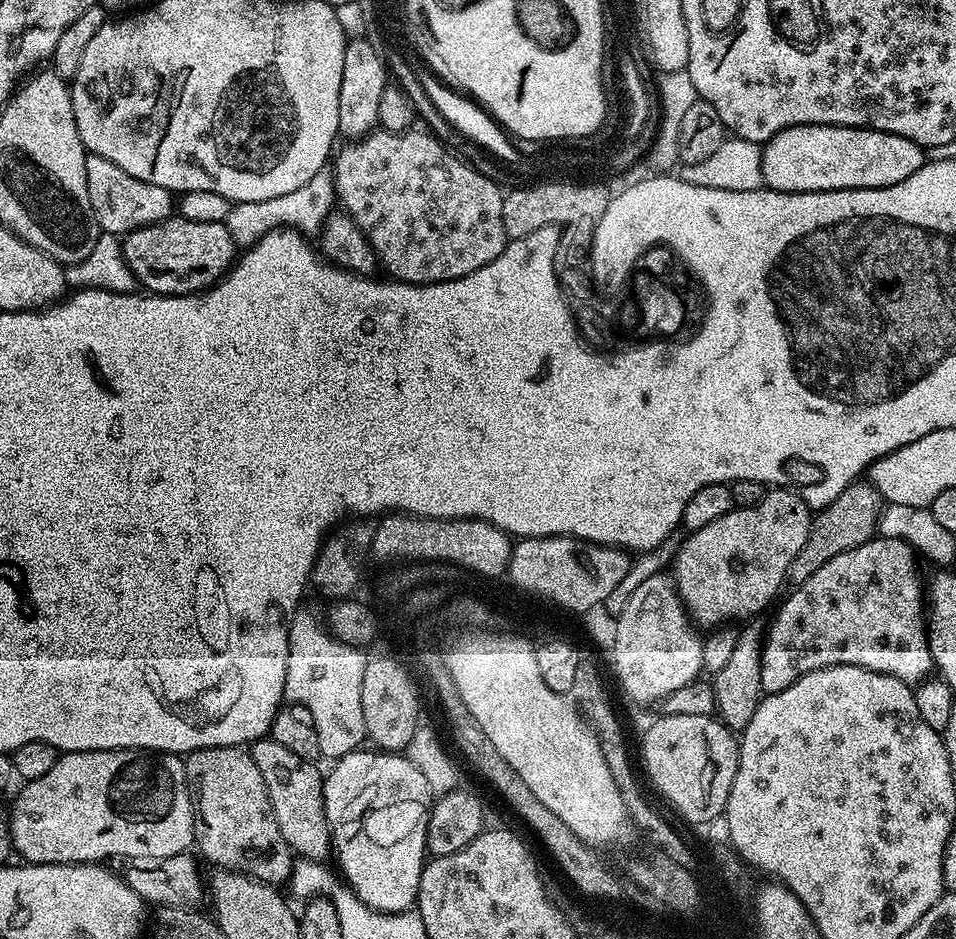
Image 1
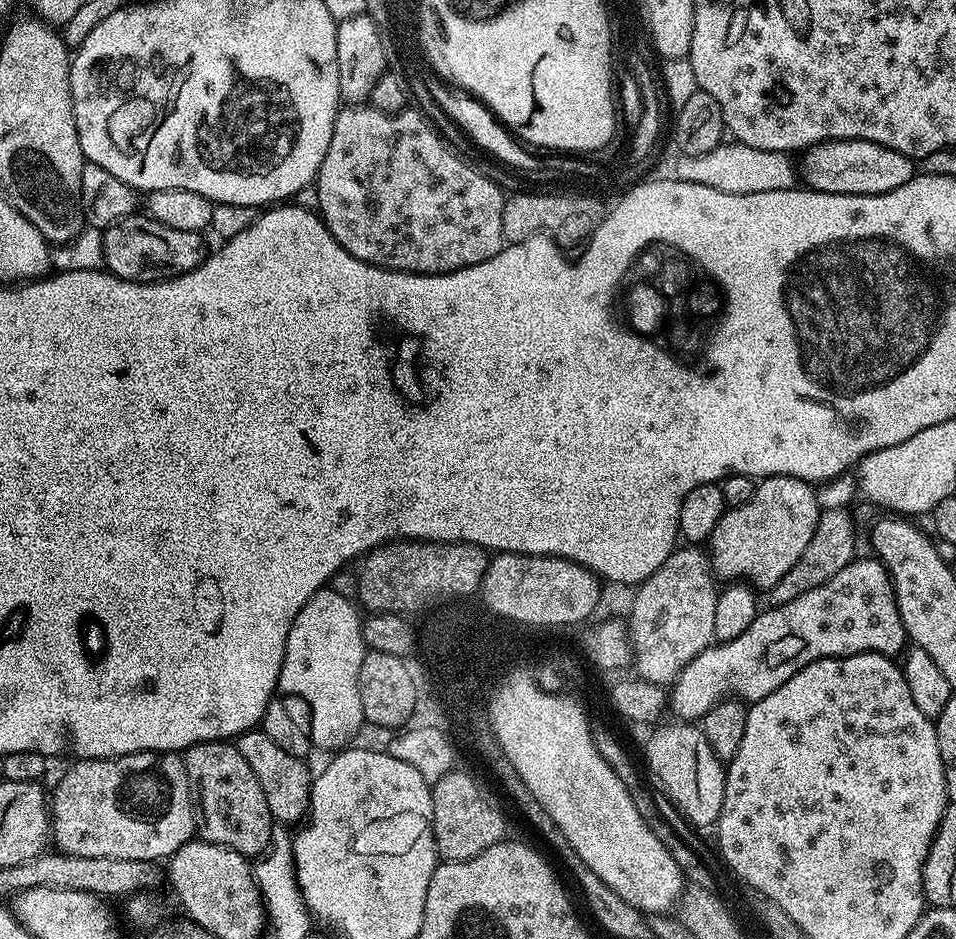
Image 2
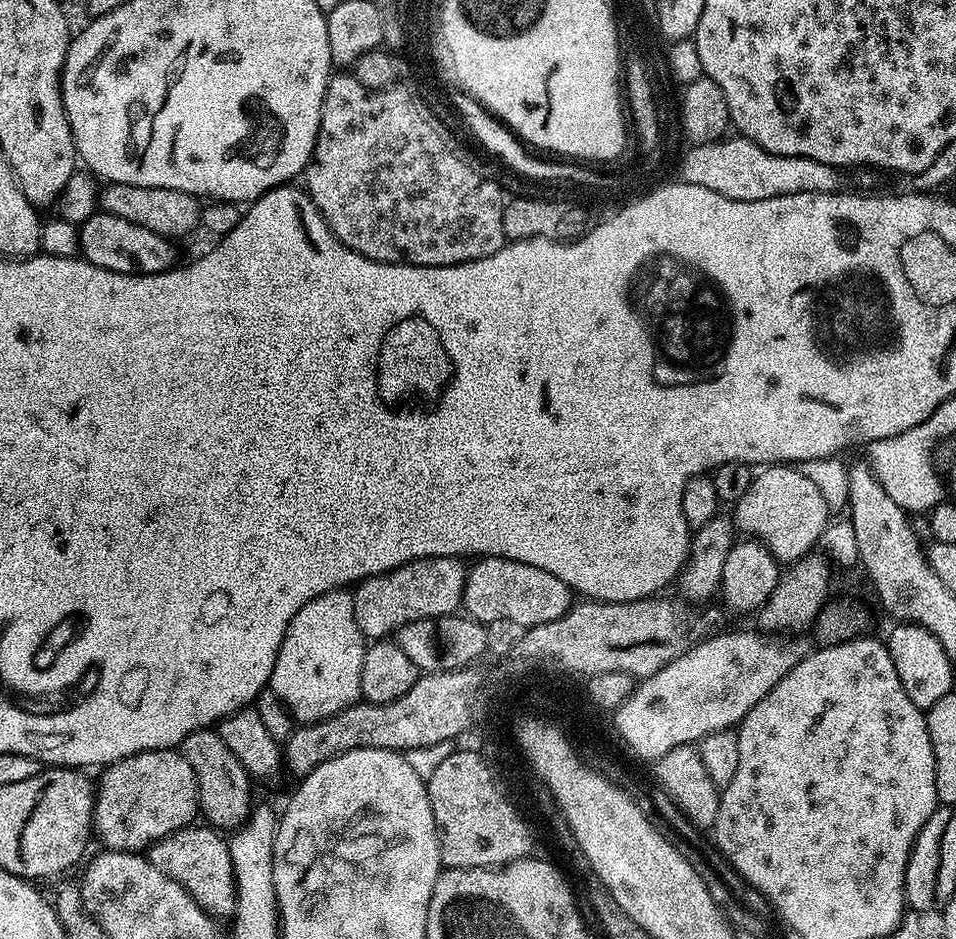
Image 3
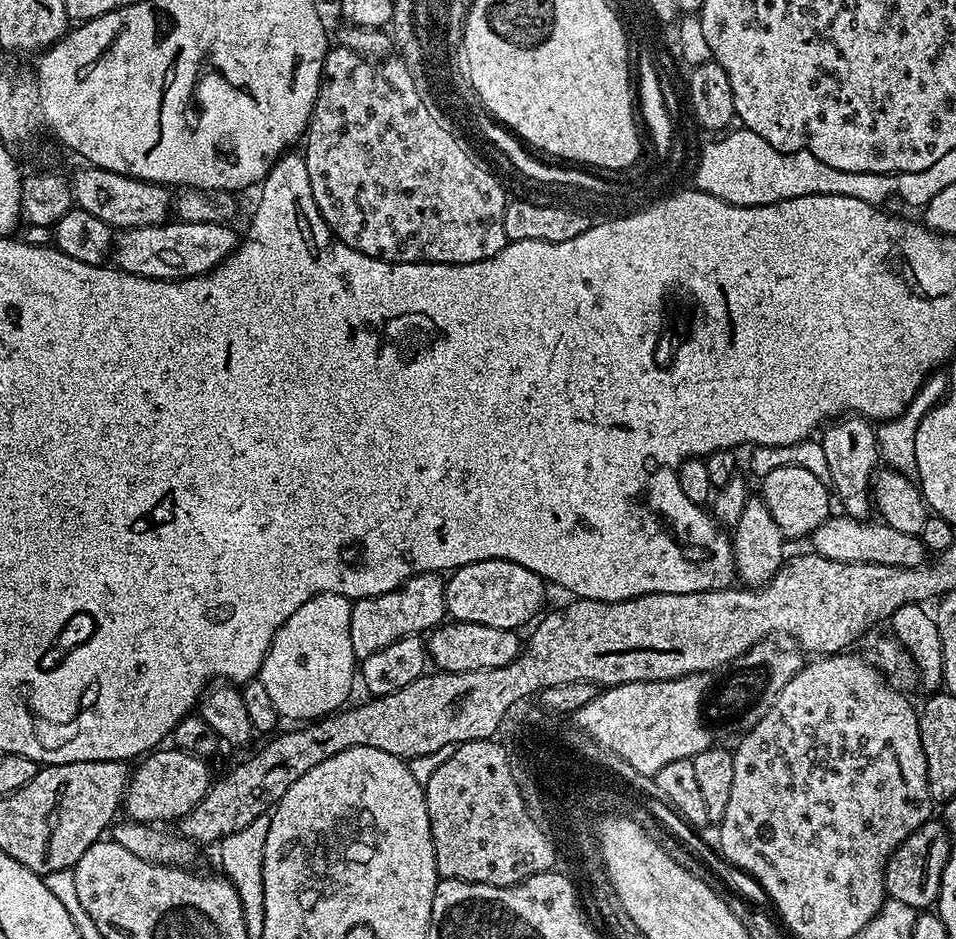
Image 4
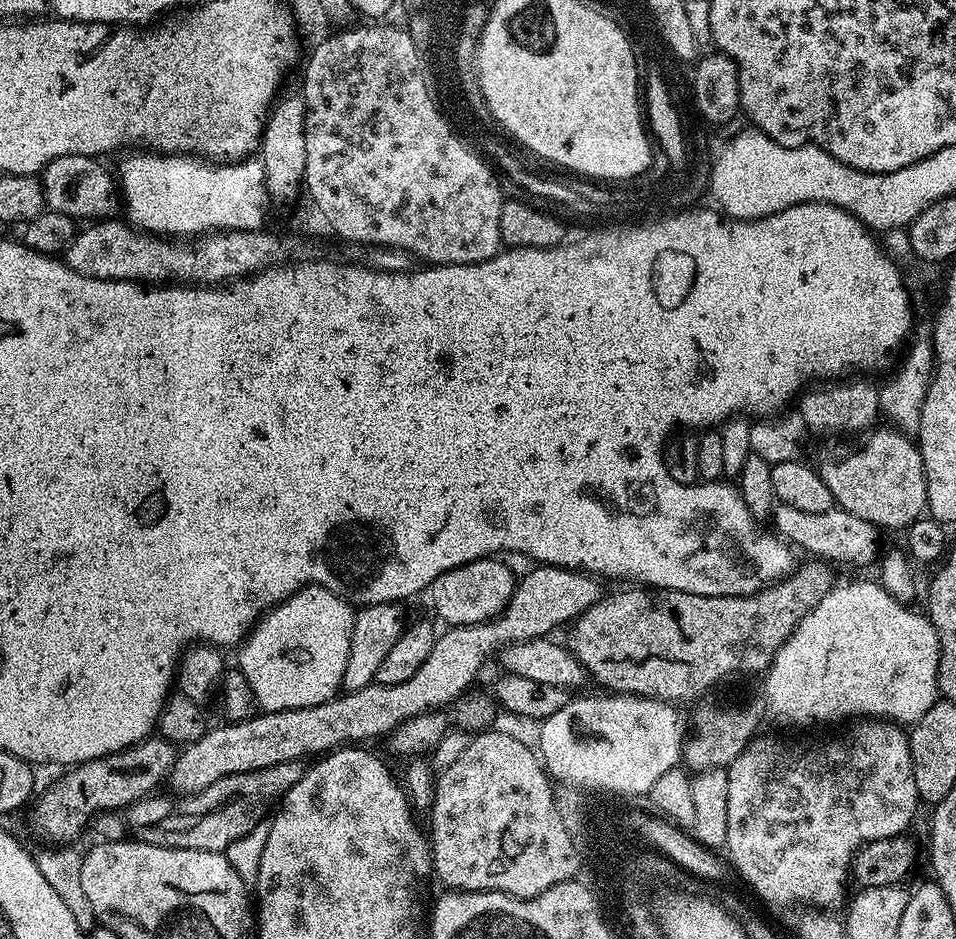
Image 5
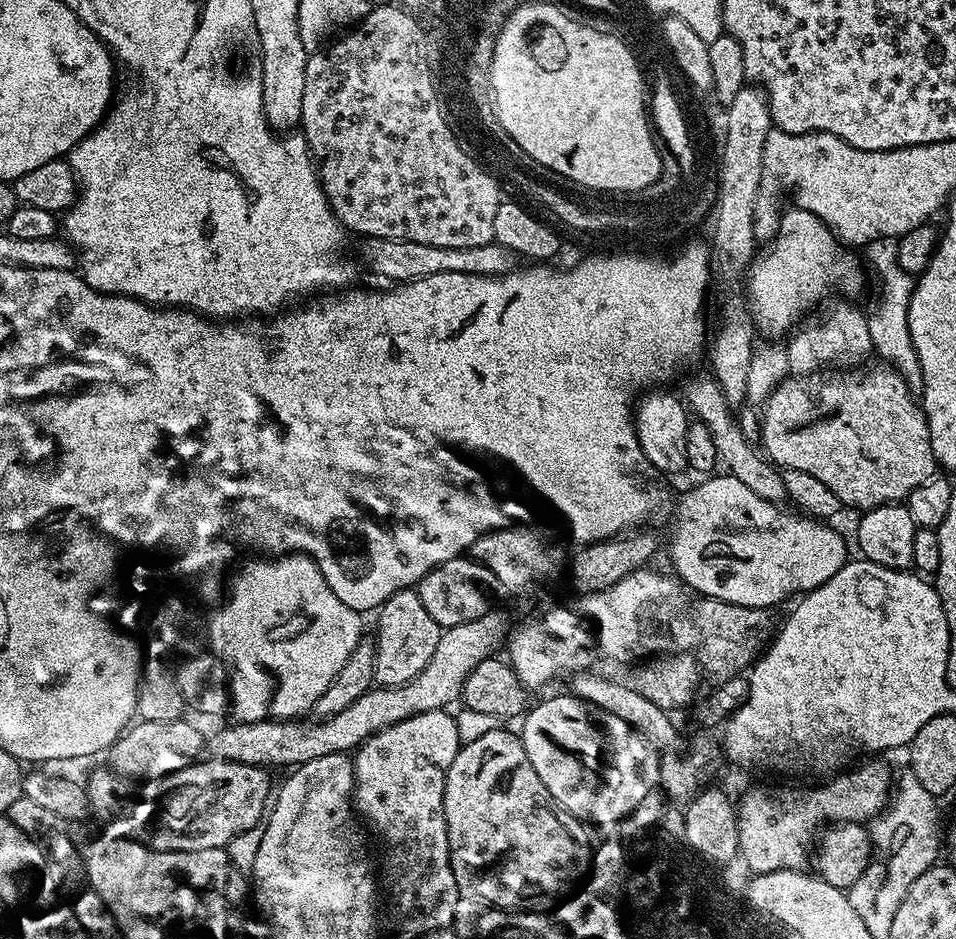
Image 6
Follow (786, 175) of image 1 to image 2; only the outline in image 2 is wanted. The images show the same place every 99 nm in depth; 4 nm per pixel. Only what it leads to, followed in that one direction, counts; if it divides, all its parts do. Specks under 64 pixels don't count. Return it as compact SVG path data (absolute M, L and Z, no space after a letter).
M828 140L803 153L802 180L813 192L837 192L851 196L882 194L910 182L917 175L913 157L898 154L869 140Z

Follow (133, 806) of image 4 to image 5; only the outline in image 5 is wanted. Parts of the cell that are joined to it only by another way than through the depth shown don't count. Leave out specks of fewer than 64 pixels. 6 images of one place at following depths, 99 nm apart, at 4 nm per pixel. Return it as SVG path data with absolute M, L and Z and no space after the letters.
M541 564L539 566L532 566L532 569L529 570L525 576L521 575L519 577L516 589L514 590L514 594L510 598L510 602L504 608L504 611L500 613L500 615L495 616L492 620L487 620L484 624L457 624L455 626L449 627L448 632L441 631L439 635L437 635L436 641L434 642L434 646L430 650L429 656L426 658L426 662L422 662L422 666L418 666L418 671L415 672L414 678L410 678L406 682L398 682L398 686L386 686L385 684L371 683L366 685L362 690L354 690L353 692L344 692L343 694L337 694L332 697L331 700L327 700L326 702L322 702L318 706L306 706L305 708L295 708L294 710L282 710L281 712L265 712L261 711L259 714L251 716L249 720L237 720L235 722L224 722L221 723L221 728L212 728L209 727L207 731L205 731L204 736L201 740L196 740L194 743L187 745L177 755L176 761L174 762L174 766L172 767L172 771L168 773L166 780L170 785L172 783L171 791L176 794L191 794L193 792L201 792L202 790L206 790L206 786L210 786L214 782L218 782L218 778L226 778L230 774L234 774L235 772L249 772L250 770L262 770L266 766L278 766L282 762L290 762L291 760L299 760L303 761L305 759L304 756L312 756L311 758L320 758L325 754L330 752L335 752L337 748L342 748L345 746L356 746L361 742L368 742L364 740L372 740L375 736L380 736L380 738L387 737L388 733L394 731L396 727L399 726L402 722L406 722L410 718L414 718L418 714L422 714L423 712L430 712L433 710L443 709L443 704L445 706L451 705L454 701L458 700L460 696L462 696L465 692L469 691L473 687L472 679L475 678L476 675L480 672L480 667L483 666L484 663L487 662L488 659L495 657L497 653L499 653L501 648L505 648L507 644L517 644L518 642L522 642L523 640L538 640L544 637L547 637L549 634L552 634L552 631L555 628L563 629L565 626L571 625L572 621L576 619L576 617L580 616L586 610L590 610L590 606L594 606L597 604L600 599L602 599L602 591L600 592L600 584L601 581L597 579L597 577L587 573L587 572L578 572L575 568L559 568L558 566L554 566L553 564Z

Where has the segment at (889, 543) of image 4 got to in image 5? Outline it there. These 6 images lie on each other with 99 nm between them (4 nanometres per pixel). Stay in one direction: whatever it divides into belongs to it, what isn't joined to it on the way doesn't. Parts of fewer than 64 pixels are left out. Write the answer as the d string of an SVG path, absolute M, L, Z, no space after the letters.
M777 503L771 512L770 522L773 522L772 526L775 531L789 545L795 546L801 553L803 553L802 551L809 552L807 554L809 557L819 558L821 561L831 562L833 565L875 565L882 552L880 549L881 529L866 522L866 518L858 518L839 506L834 506L822 514L806 514L806 510L794 510L794 506Z

